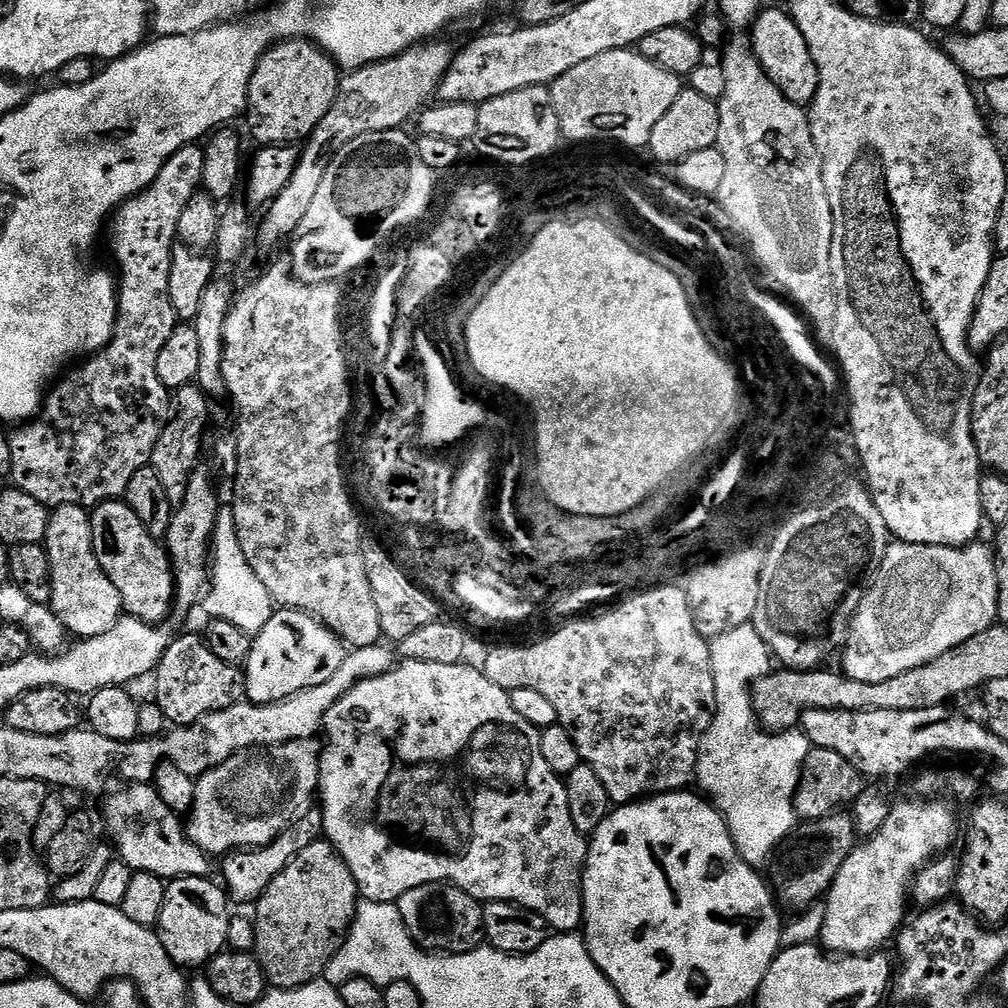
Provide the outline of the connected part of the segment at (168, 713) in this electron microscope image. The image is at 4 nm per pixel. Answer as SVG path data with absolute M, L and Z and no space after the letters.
M203 635L180 636L171 641L156 667L157 694L154 699L161 708L167 723L183 726L198 722L211 712L226 710L235 704L245 703L244 673L240 668L222 662L205 642Z

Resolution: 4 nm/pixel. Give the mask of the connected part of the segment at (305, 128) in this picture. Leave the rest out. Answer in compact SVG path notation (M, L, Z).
M281 40L256 64L248 87L246 121L257 145L299 145L326 118L340 89L341 69L335 60L310 40Z

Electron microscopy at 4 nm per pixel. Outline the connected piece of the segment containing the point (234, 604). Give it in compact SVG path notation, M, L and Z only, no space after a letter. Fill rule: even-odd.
M221 510L216 519L216 533L212 536L210 553L210 583L202 600L202 608L209 612L207 615L211 619L231 622L238 626L238 630L249 634L262 631L274 611L266 586L262 586L250 562L246 562L246 554L242 554L234 514L230 510Z

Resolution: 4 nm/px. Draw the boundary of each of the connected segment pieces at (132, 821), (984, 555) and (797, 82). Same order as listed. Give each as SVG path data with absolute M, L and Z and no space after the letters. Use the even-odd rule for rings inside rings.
M151 783L128 784L126 790L114 793L104 804L107 839L118 849L119 859L125 860L133 872L153 872L165 882L180 876L208 876L209 857L188 839L181 817L162 802L155 787Z
M892 542L874 580L875 583L858 601L852 629L848 632L848 643L842 649L842 671L858 682L886 682L890 678L898 678L898 674L906 674L906 670L914 670L926 662L934 662L934 658L942 658L942 654L962 646L962 642L974 638L974 634L982 634L997 623L996 553L987 544L973 542L963 548L951 548L941 544Z
M765 7L750 29L750 43L760 65L766 70L771 81L782 90L784 96L795 105L809 107L817 94L820 81L818 68L810 55L806 38L792 20L791 15L785 9L782 11Z

